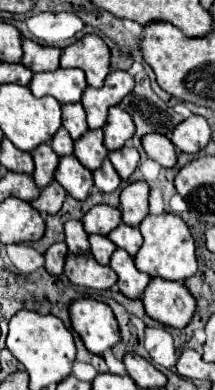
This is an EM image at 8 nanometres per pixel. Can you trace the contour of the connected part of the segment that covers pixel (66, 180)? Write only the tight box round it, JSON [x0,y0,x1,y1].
[54,155,94,199]

